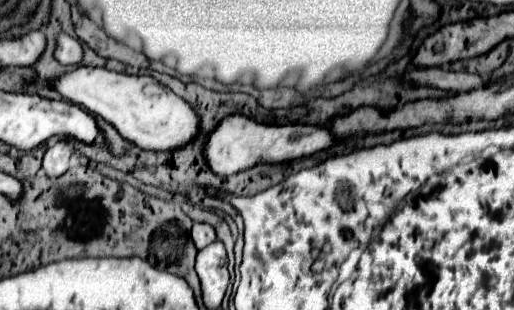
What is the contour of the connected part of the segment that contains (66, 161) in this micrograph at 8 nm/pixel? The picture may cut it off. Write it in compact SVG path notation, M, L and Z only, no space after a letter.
M56 141L54 145L50 145L48 151L44 153L44 161L42 161L44 173L48 177L64 175L70 167L70 155L72 155L72 149L66 145L66 141Z

